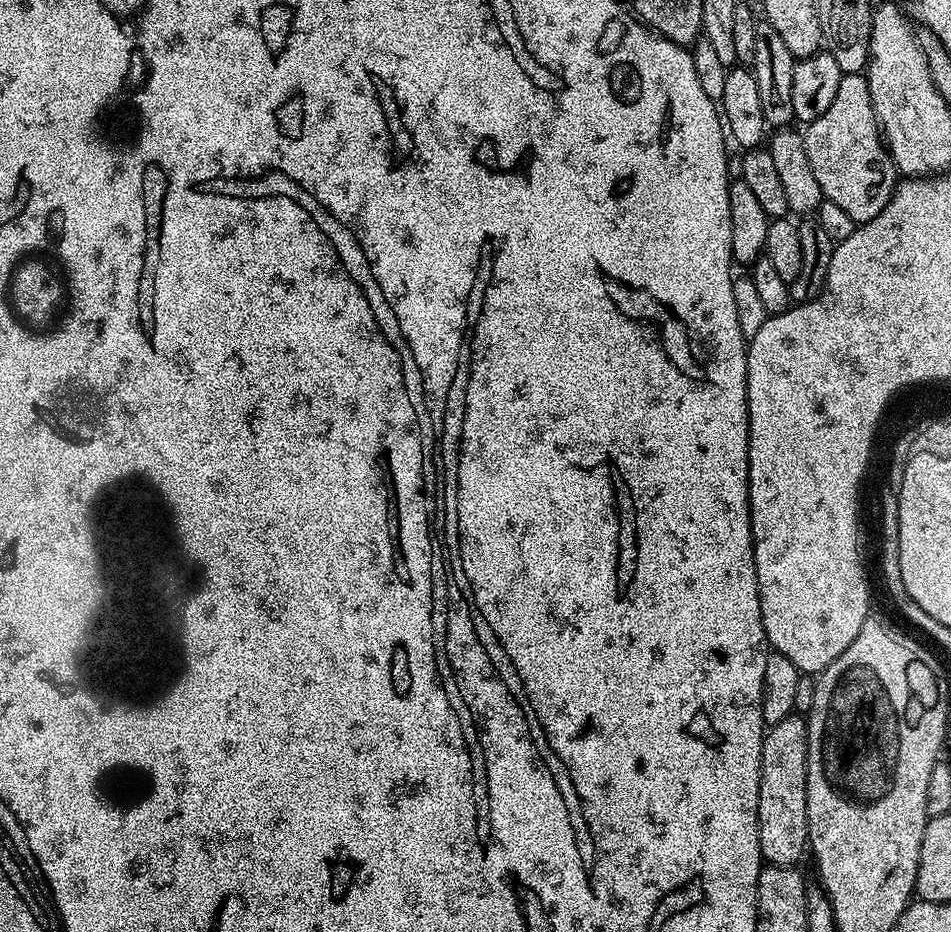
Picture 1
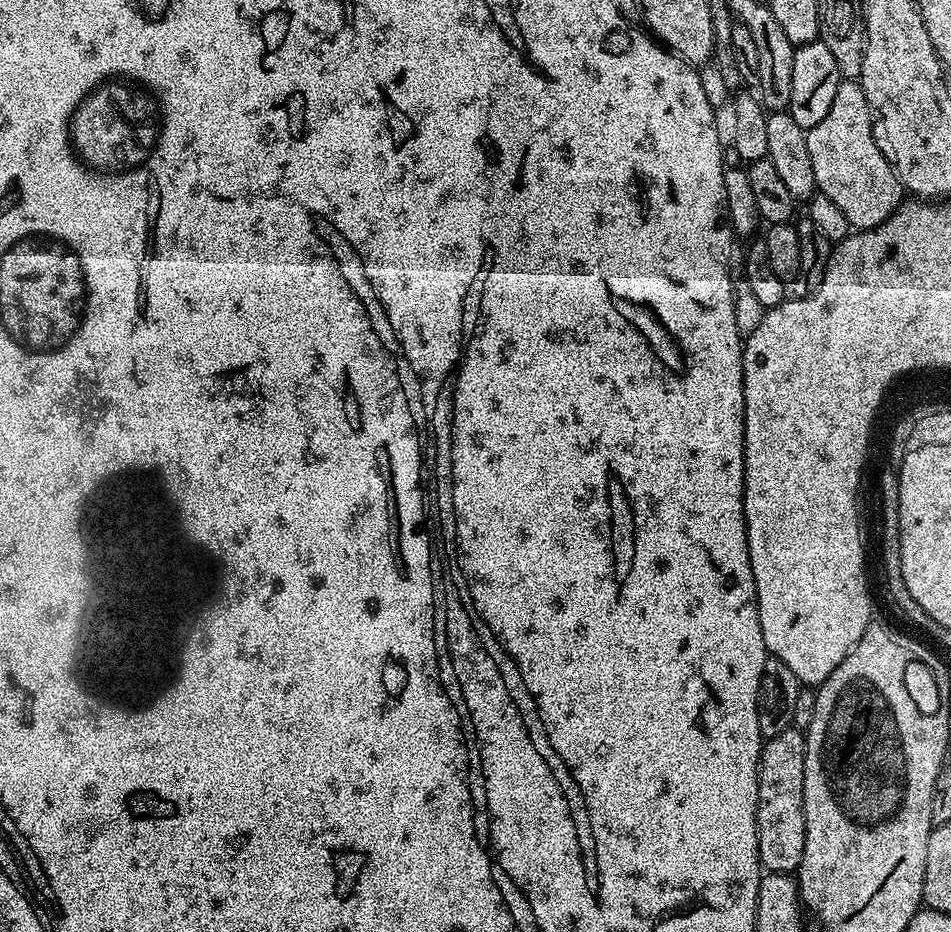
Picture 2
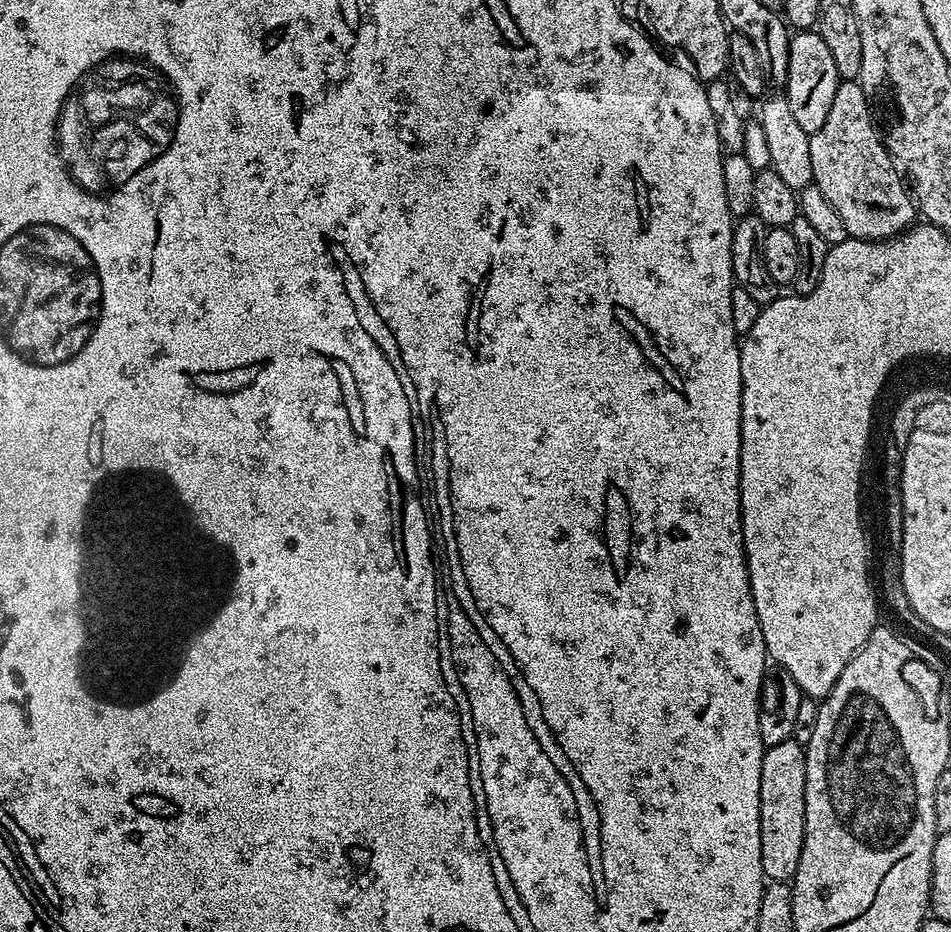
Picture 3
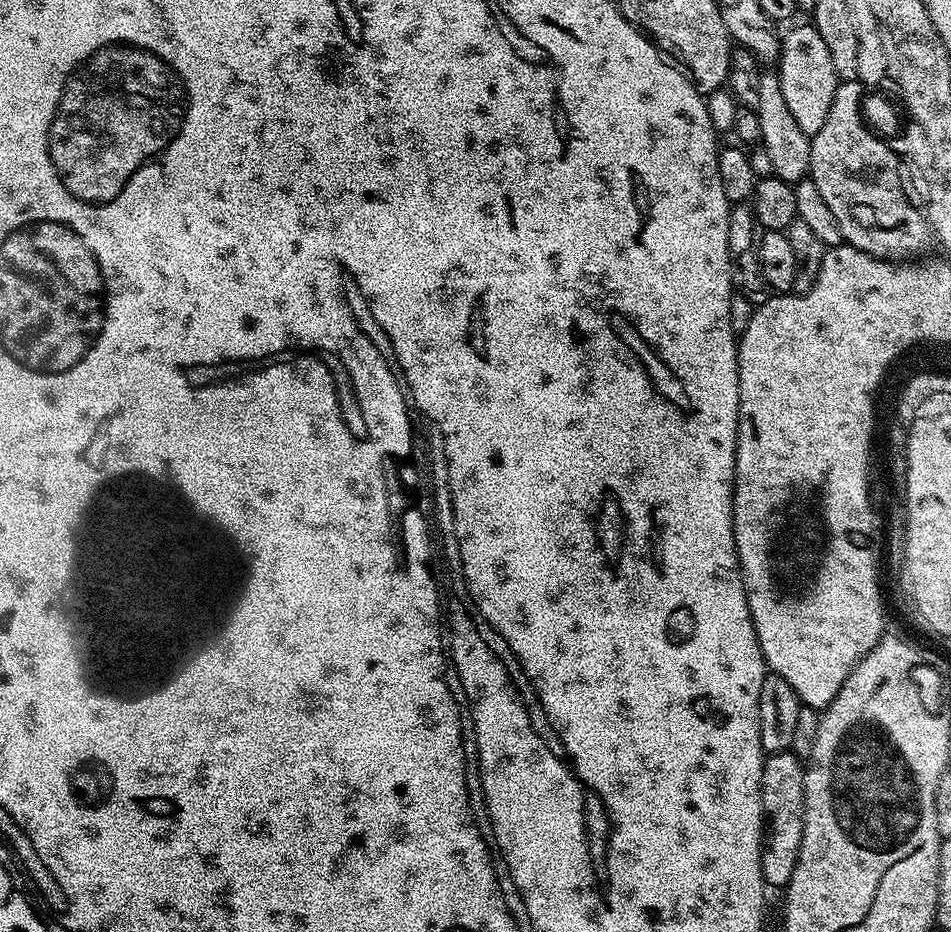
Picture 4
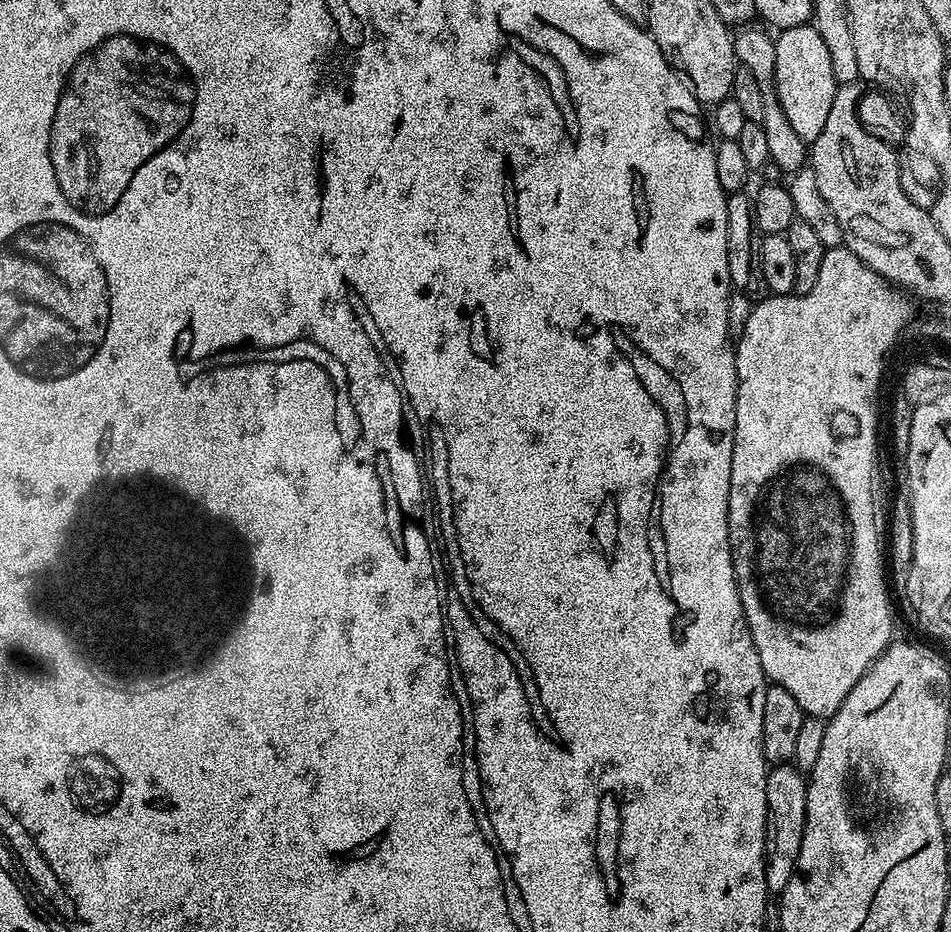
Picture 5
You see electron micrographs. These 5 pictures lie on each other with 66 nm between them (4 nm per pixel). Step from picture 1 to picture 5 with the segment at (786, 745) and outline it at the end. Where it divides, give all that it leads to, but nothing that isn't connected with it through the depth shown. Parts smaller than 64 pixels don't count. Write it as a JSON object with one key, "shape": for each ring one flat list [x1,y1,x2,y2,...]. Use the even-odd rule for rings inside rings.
{"shape":[[791,763,769,767,766,778,766,806,770,821,770,843,766,848,764,869,769,893,779,894,786,890,786,882,796,869,796,859,802,850,802,838,806,826,806,794,808,782,805,773]]}

